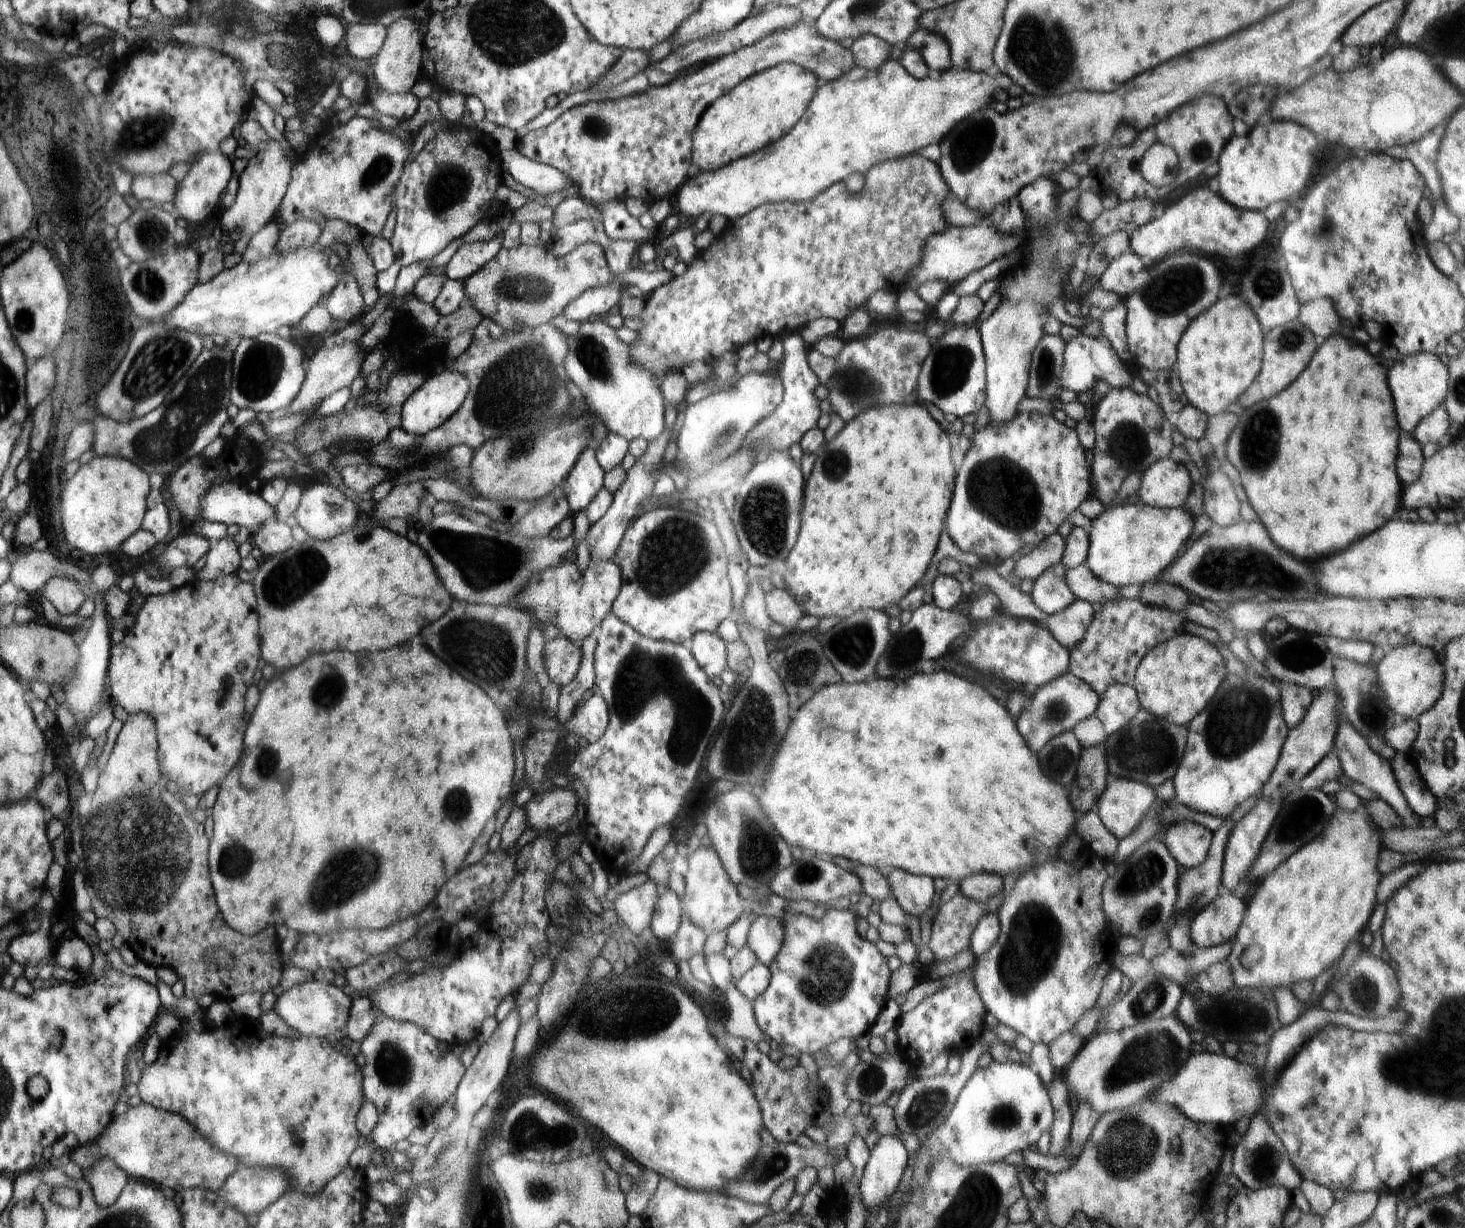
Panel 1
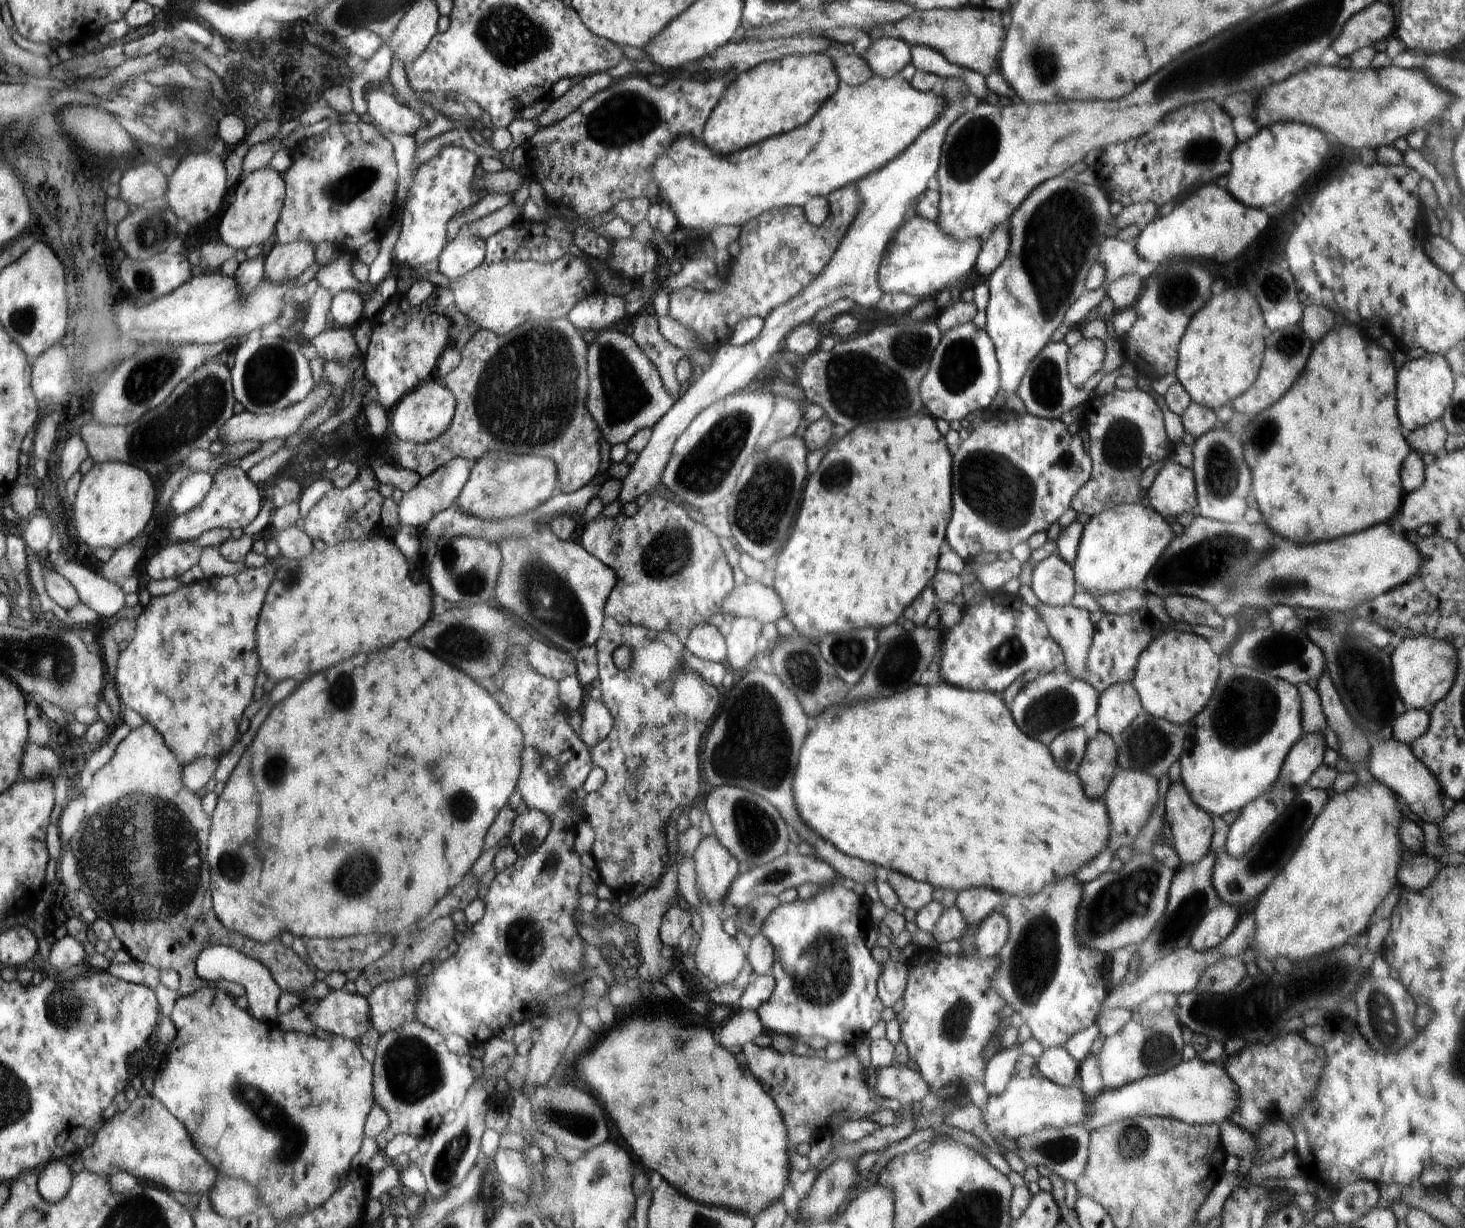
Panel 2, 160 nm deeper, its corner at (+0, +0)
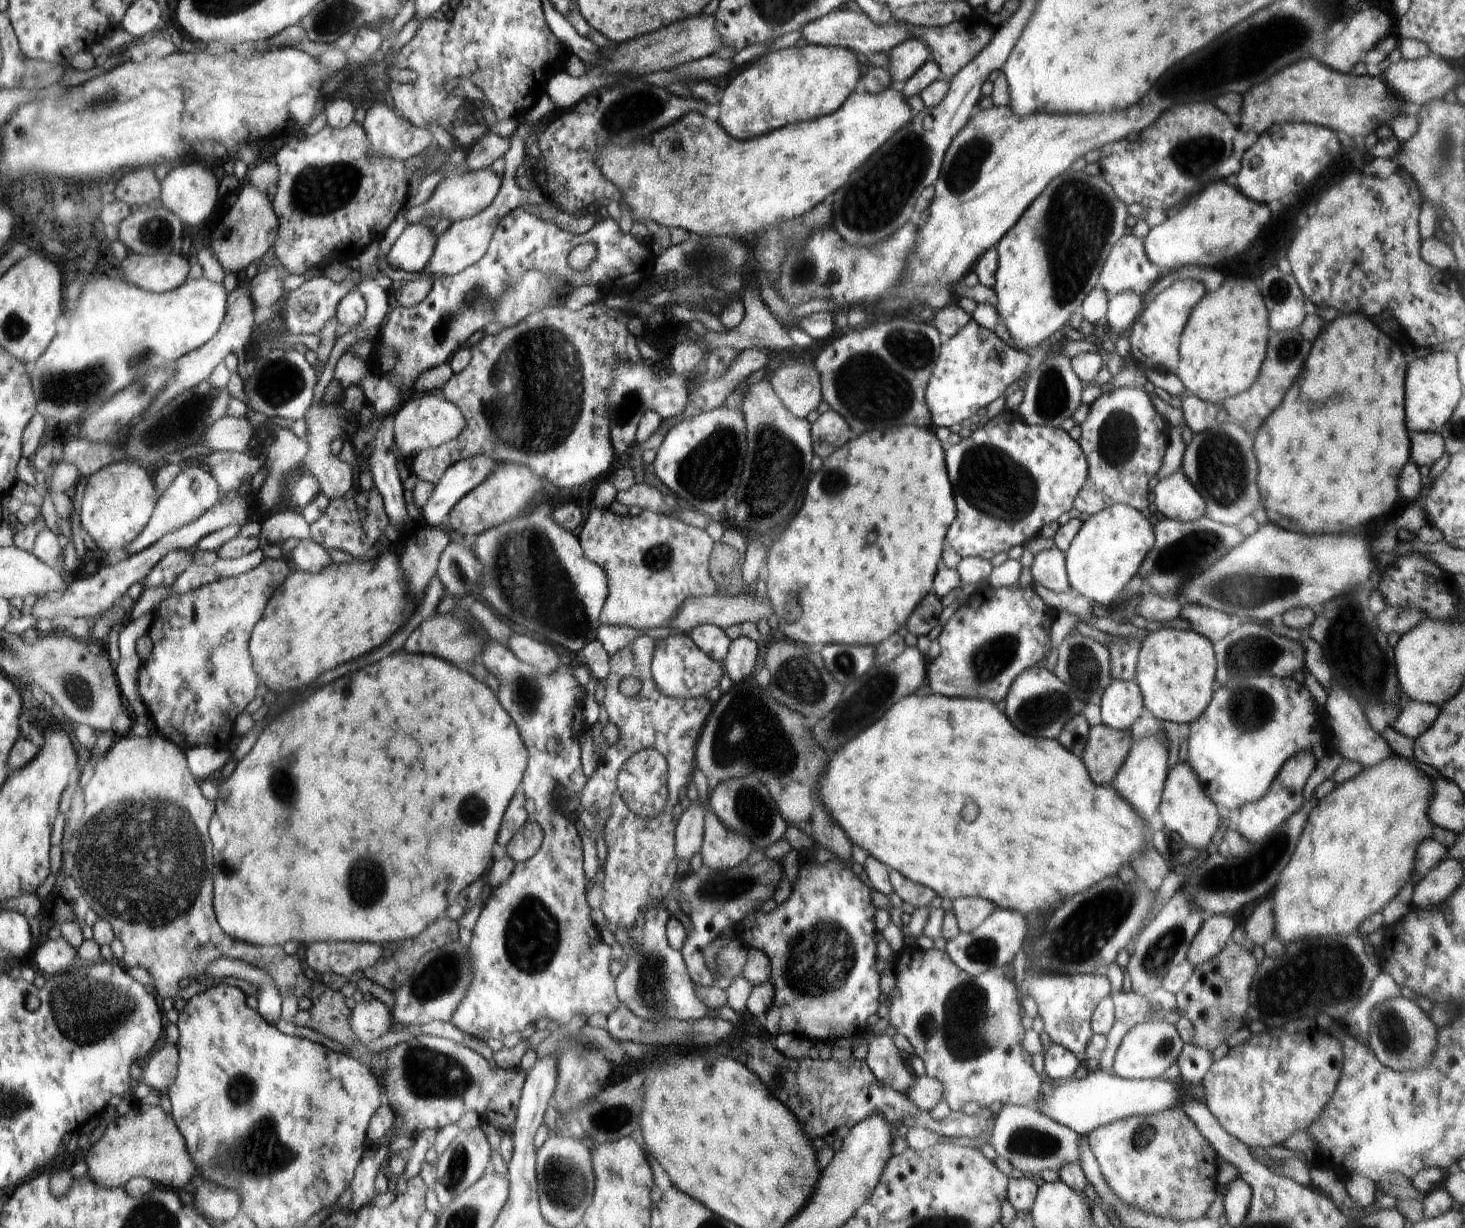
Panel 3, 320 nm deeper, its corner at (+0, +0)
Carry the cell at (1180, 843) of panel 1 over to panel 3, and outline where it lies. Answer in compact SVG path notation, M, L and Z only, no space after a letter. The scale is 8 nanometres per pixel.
M1187 760L1180 761L1169 770L1159 809L1165 830L1175 830L1188 846L1197 850L1211 847L1212 836L1220 825L1223 814L1207 795L1197 772Z

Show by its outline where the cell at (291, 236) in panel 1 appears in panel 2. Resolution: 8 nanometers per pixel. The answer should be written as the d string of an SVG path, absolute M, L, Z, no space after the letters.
M310 242L274 243L266 250L264 281L268 280L274 286L288 284L292 278L298 279L314 260L315 247Z

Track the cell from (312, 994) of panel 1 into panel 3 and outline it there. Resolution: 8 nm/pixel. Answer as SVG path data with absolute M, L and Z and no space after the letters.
M368 997L364 1002L354 1004L351 1020L355 1037L366 1045L390 1032L394 1022L391 1008L378 999Z

